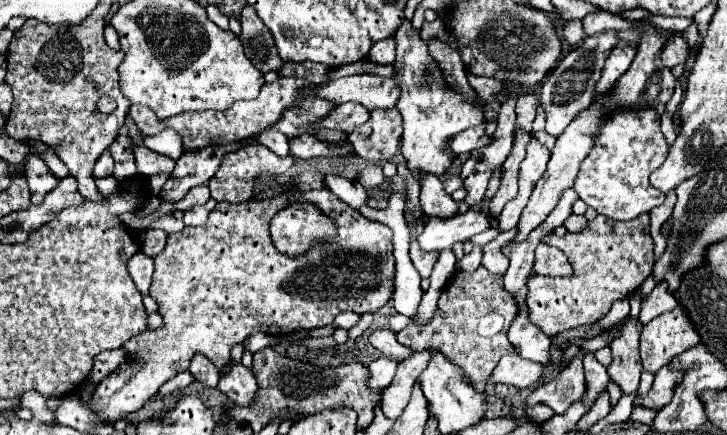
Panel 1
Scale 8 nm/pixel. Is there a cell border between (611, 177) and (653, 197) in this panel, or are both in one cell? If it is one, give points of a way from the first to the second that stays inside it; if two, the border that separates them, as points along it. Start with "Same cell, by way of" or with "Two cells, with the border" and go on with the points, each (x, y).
Same cell, by way of (633, 200)

